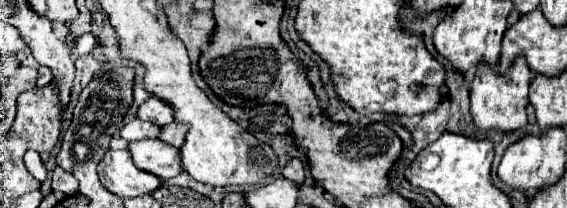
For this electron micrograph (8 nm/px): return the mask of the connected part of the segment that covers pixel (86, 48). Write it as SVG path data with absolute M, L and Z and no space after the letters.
M86 33L82 37L76 37L76 43L72 47L72 53L76 55L86 55L90 53L90 49L94 49L98 43L96 43L96 37L92 33Z

